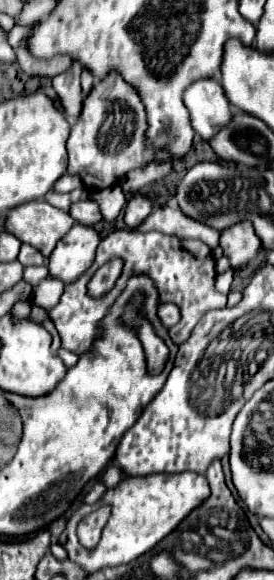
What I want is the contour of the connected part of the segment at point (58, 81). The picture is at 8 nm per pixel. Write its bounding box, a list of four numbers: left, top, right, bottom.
[53,61,83,119]

